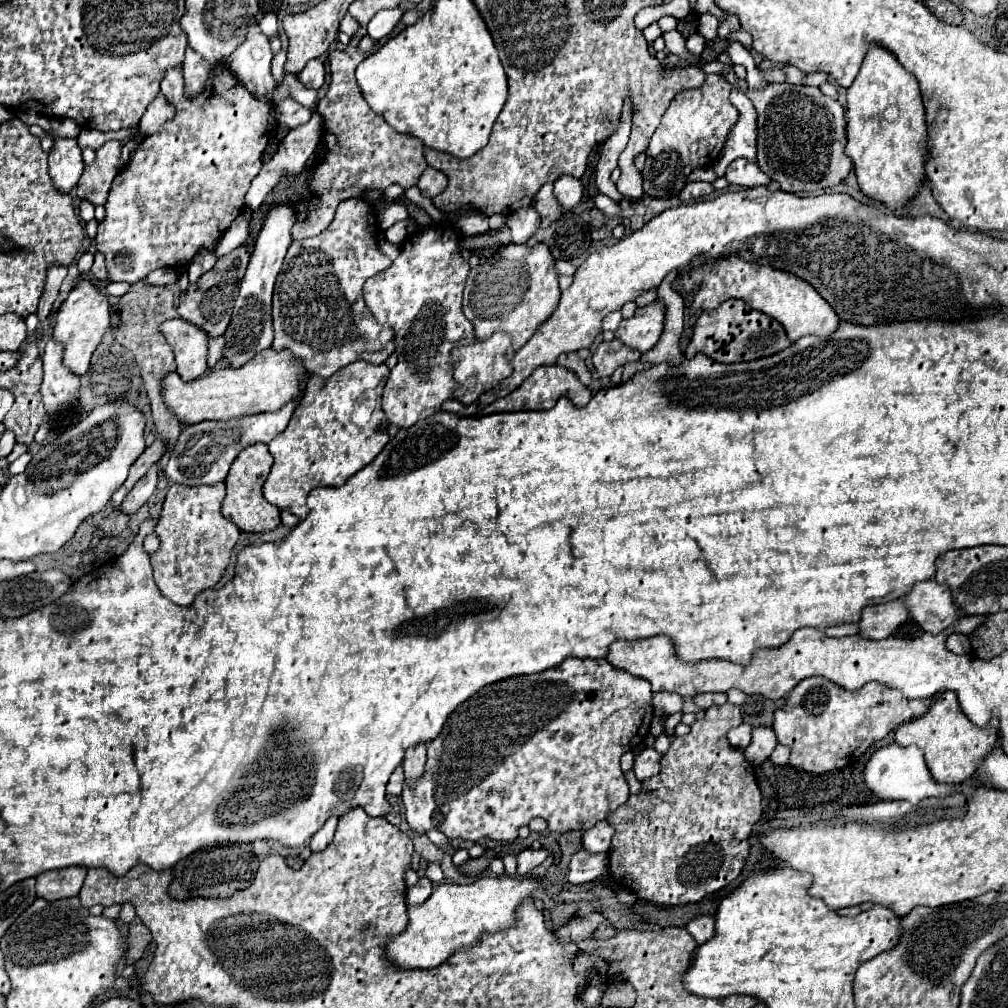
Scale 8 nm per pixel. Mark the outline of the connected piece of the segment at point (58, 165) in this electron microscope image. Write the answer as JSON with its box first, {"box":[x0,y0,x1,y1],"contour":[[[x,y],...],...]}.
{"box":[49,138,83,194],"contour":[[[55,138],[55,148],[49,154],[49,176],[53,188],[61,194],[69,194],[83,172],[81,148],[73,138]]]}

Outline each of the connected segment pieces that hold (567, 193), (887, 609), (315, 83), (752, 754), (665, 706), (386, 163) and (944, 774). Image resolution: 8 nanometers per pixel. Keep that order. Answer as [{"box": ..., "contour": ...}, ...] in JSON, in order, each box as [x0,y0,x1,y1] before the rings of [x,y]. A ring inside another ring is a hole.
[{"box":[553,176,583,210],"contour":[[[561,176],[553,184],[553,192],[555,192],[555,198],[559,200],[559,204],[563,208],[571,210],[571,208],[575,208],[579,204],[581,194],[583,194],[583,186],[573,176]]]},{"box":[859,602,909,640],"contour":[[[885,602],[877,606],[863,608],[863,616],[859,620],[859,638],[881,640],[893,634],[897,626],[901,626],[909,618],[903,602]]]},{"box":[297,60,325,90],"contour":[[[311,60],[299,74],[297,74],[299,82],[305,86],[305,88],[313,88],[313,90],[319,90],[325,82],[325,66],[321,60]]]},{"box":[743,726,777,764],"contour":[[[757,726],[757,728],[753,728],[751,744],[743,750],[743,754],[751,764],[761,764],[763,760],[767,760],[771,756],[775,746],[777,746],[775,732],[769,726]]]},{"box":[651,692,681,714],"contour":[[[653,692],[653,700],[651,700],[651,708],[663,710],[665,714],[675,714],[681,710],[681,696],[675,696],[673,692]]]},{"box":[293,36,427,238],"contour":[[[353,36],[347,50],[331,50],[329,72],[331,84],[327,94],[319,100],[317,112],[323,116],[323,140],[325,140],[325,160],[311,174],[311,192],[317,198],[309,206],[309,216],[303,222],[293,226],[293,238],[311,238],[323,232],[331,220],[337,204],[347,198],[355,198],[365,190],[385,190],[391,184],[399,184],[403,188],[415,186],[427,162],[423,158],[423,144],[419,138],[395,132],[387,126],[383,116],[377,116],[367,104],[357,80],[355,68],[365,58],[355,50],[359,36]]]},{"box":[895,692,997,786],"contour":[[[943,692],[931,704],[927,714],[909,720],[895,730],[895,742],[903,748],[907,746],[921,748],[925,764],[937,784],[959,786],[977,772],[981,760],[997,746],[995,730],[997,728],[993,724],[989,724],[987,728],[975,728],[975,724],[971,724],[967,716],[961,712],[957,696],[953,692]]]}]

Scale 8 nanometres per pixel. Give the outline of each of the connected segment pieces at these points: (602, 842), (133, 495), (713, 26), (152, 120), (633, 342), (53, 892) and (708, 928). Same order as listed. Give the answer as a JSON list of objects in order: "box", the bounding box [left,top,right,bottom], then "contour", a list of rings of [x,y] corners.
[{"box":[583,820,611,852],"contour":[[[601,820],[593,828],[583,832],[583,846],[589,848],[589,852],[607,852],[611,846],[611,836],[611,824],[607,820]]]},{"box":[119,464,161,516],"contour":[[[153,464],[151,470],[147,472],[147,476],[143,476],[143,480],[139,480],[139,482],[133,486],[133,490],[125,496],[125,500],[123,500],[121,508],[119,508],[123,514],[133,516],[133,514],[147,502],[147,498],[153,494],[153,490],[155,490],[155,486],[157,486],[157,474],[159,474],[159,472],[161,472],[161,468],[159,468],[157,464]]]},{"box":[698,13,718,41],"contour":[[[705,13],[702,15],[702,33],[698,33],[705,38],[706,41],[714,40],[718,37],[718,19],[710,14]]]},{"box":[139,94,175,136],"contour":[[[159,94],[147,106],[147,112],[143,114],[143,118],[139,122],[139,134],[151,136],[153,132],[159,132],[173,116],[175,116],[175,106],[171,106],[171,102],[163,94]]]},{"box":[615,300,663,352],"contour":[[[657,300],[651,306],[637,308],[633,318],[621,322],[615,336],[629,348],[635,348],[637,352],[647,352],[657,344],[661,332],[663,332],[663,304]]]},{"box":[37,866,87,900],"contour":[[[71,866],[63,870],[49,870],[37,876],[37,896],[43,900],[59,900],[77,896],[87,870],[83,866]]]},{"box":[685,916,713,944],"contour":[[[697,916],[691,922],[685,924],[685,930],[697,940],[697,944],[703,944],[703,940],[711,938],[713,932],[713,916]]]}]

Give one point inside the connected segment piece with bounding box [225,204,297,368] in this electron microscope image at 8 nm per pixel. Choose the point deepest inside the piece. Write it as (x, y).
(250, 330)

